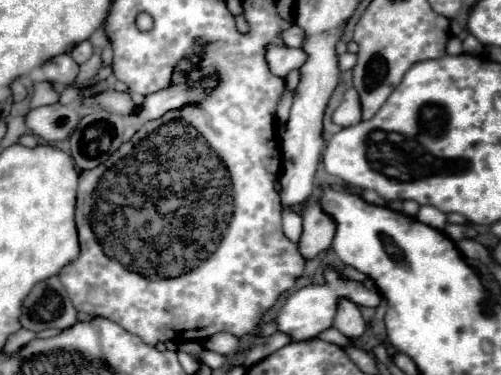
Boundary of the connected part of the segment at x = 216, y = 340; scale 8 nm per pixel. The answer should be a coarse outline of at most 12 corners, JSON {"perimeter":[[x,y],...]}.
{"perimeter":[[227,332],[215,334],[203,342],[207,350],[231,354],[239,340]]}

